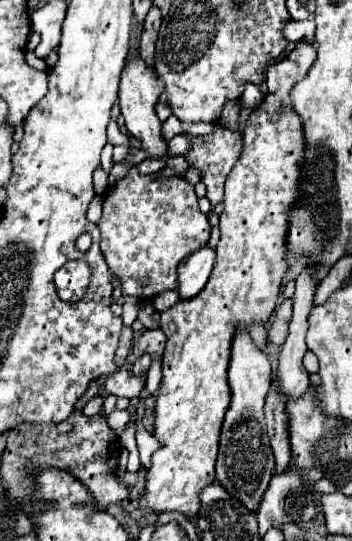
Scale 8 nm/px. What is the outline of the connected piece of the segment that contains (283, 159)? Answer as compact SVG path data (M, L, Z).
M301 42L289 56L287 60L281 60L273 66L267 68L267 76L265 76L265 84L267 84L267 94L265 94L265 100L259 108L255 108L255 112L251 112L249 120L247 120L247 126L243 130L243 154L235 166L235 170L227 176L227 182L225 182L225 210L221 214L221 222L219 222L219 230L221 230L221 240L217 244L217 262L215 262L215 268L213 268L213 274L207 282L207 286L201 290L201 294L197 294L195 298L191 300L179 300L177 304L173 304L171 308L167 308L165 312L161 312L161 330L165 332L167 336L167 346L165 346L165 356L163 356L163 366L161 366L161 372L163 372L163 380L161 380L161 388L159 388L159 396L157 396L157 406L155 406L155 438L161 440L163 448L159 448L153 456L151 456L151 468L147 470L147 486L145 486L145 496L141 500L141 506L143 508L149 508L151 512L171 512L171 510L179 510L183 512L187 518L193 518L197 516L199 508L201 508L201 490L209 484L215 482L215 460L217 460L217 448L219 448L219 434L221 434L221 426L223 426L223 418L225 418L225 412L229 408L229 402L231 402L231 388L229 388L229 382L227 382L227 370L229 370L229 360L231 360L231 342L233 342L233 336L239 328L245 328L249 332L249 328L253 324L265 324L269 320L269 316L273 314L275 306L277 306L277 298L279 298L279 290L281 290L281 282L283 282L283 276L289 268L287 264L287 234L289 234L289 214L291 210L297 206L299 198L301 198L301 168L305 164L305 134L303 134L303 128L301 128L301 116L297 112L291 110L291 90L297 82L301 82L309 68L313 66L315 62L315 46L309 44L309 42Z

